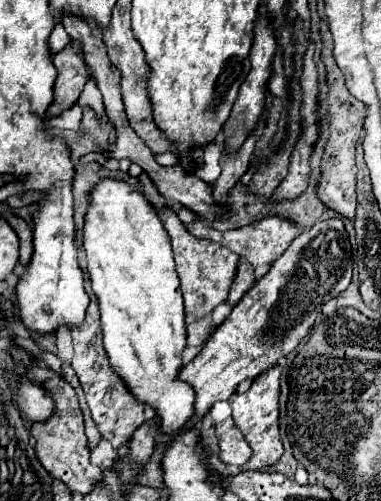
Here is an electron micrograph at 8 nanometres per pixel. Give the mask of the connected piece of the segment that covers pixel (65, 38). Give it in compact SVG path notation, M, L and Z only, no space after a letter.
M57 23L55 31L51 33L51 39L49 39L51 51L53 51L53 53L59 53L59 51L61 51L65 45L69 45L69 43L71 43L71 37L67 34L67 31L63 29L63 25Z

